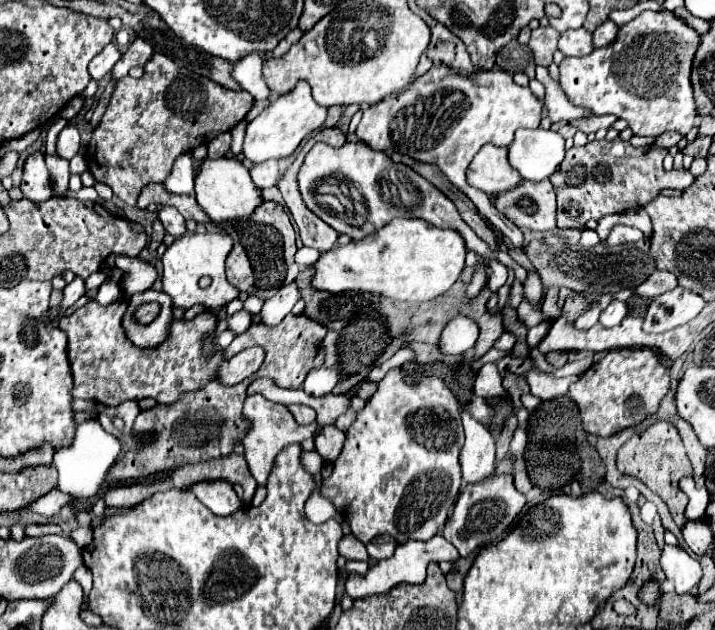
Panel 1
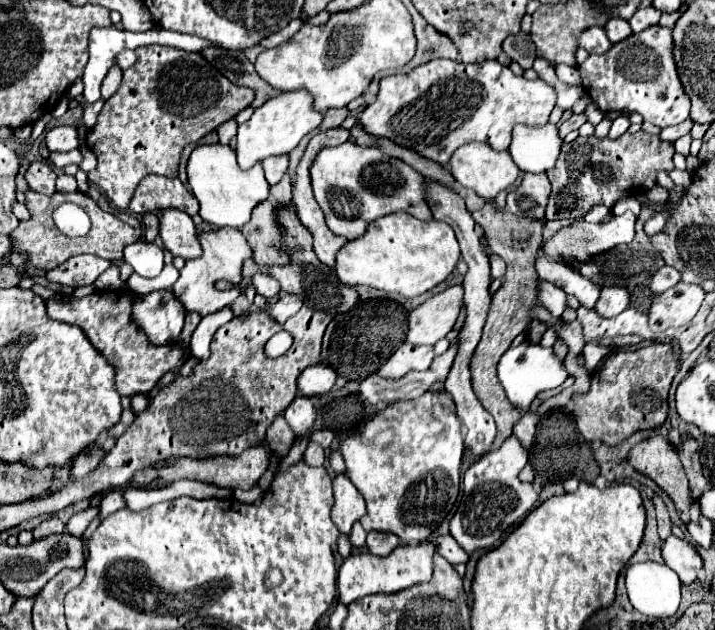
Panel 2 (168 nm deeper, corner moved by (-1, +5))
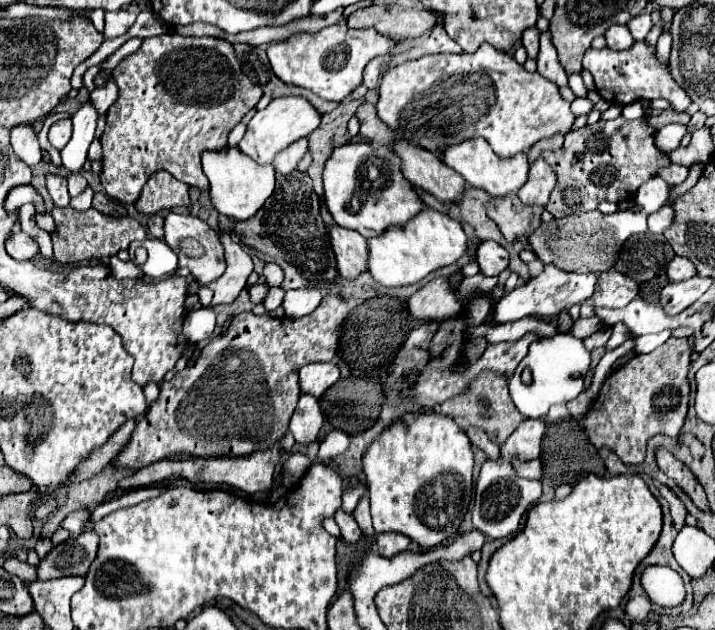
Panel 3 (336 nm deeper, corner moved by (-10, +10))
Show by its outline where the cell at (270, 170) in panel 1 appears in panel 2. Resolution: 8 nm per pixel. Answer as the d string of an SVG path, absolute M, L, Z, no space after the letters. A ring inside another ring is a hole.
M273 156L273 158L261 160L261 166L265 170L267 182L269 184L277 184L283 178L283 174L287 172L287 164L289 164L287 156Z

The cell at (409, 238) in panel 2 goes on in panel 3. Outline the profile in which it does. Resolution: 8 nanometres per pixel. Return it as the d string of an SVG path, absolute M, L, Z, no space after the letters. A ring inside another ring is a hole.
M424 207L404 227L386 229L386 233L368 239L372 277L384 287L402 287L422 281L428 273L456 263L466 251L466 233L462 225L446 213Z

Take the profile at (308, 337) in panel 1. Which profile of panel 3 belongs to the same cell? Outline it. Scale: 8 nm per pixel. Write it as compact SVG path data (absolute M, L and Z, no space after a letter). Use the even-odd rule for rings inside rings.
M330 293L322 299L316 311L302 319L254 315L252 311L240 313L232 319L226 333L214 337L198 355L198 359L184 371L176 373L170 381L162 383L160 399L150 405L146 417L138 421L134 437L126 449L114 459L118 467L144 467L174 453L188 453L196 457L218 455L250 455L274 447L288 431L288 421L300 397L298 371L300 367L316 361L332 361L338 347L338 335L344 319L348 317L346 299Z

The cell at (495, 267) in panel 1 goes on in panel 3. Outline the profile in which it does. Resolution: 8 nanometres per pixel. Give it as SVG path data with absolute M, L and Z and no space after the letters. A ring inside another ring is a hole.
M482 241L476 251L476 263L484 275L500 275L508 267L508 251L496 241Z

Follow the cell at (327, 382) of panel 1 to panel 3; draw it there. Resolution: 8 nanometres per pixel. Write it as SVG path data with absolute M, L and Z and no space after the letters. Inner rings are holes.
M310 363L300 369L300 389L302 393L310 393L320 397L330 385L340 379L340 371L336 363Z

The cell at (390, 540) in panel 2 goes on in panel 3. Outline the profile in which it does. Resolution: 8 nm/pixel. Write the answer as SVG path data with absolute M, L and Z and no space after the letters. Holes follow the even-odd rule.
M380 533L376 535L376 549L382 557L392 557L396 553L406 551L410 545L410 539L402 533Z

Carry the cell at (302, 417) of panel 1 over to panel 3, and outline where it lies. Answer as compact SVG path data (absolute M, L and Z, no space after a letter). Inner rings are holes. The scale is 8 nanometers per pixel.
M300 395L298 407L290 419L290 433L294 435L296 443L308 445L316 441L322 423L324 423L324 415L320 411L318 399L312 395Z

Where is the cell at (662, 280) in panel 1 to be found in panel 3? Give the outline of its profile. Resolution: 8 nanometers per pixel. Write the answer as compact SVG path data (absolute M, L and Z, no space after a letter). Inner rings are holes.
M674 257L668 263L668 279L670 281L684 281L696 275L696 267L686 257Z

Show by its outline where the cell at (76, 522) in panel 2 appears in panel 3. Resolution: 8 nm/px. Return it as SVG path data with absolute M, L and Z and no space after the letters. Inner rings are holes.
M74 511L74 513L68 513L66 519L60 523L60 527L68 529L68 531L74 533L74 535L80 535L84 523L88 521L88 517L90 517L88 511Z

